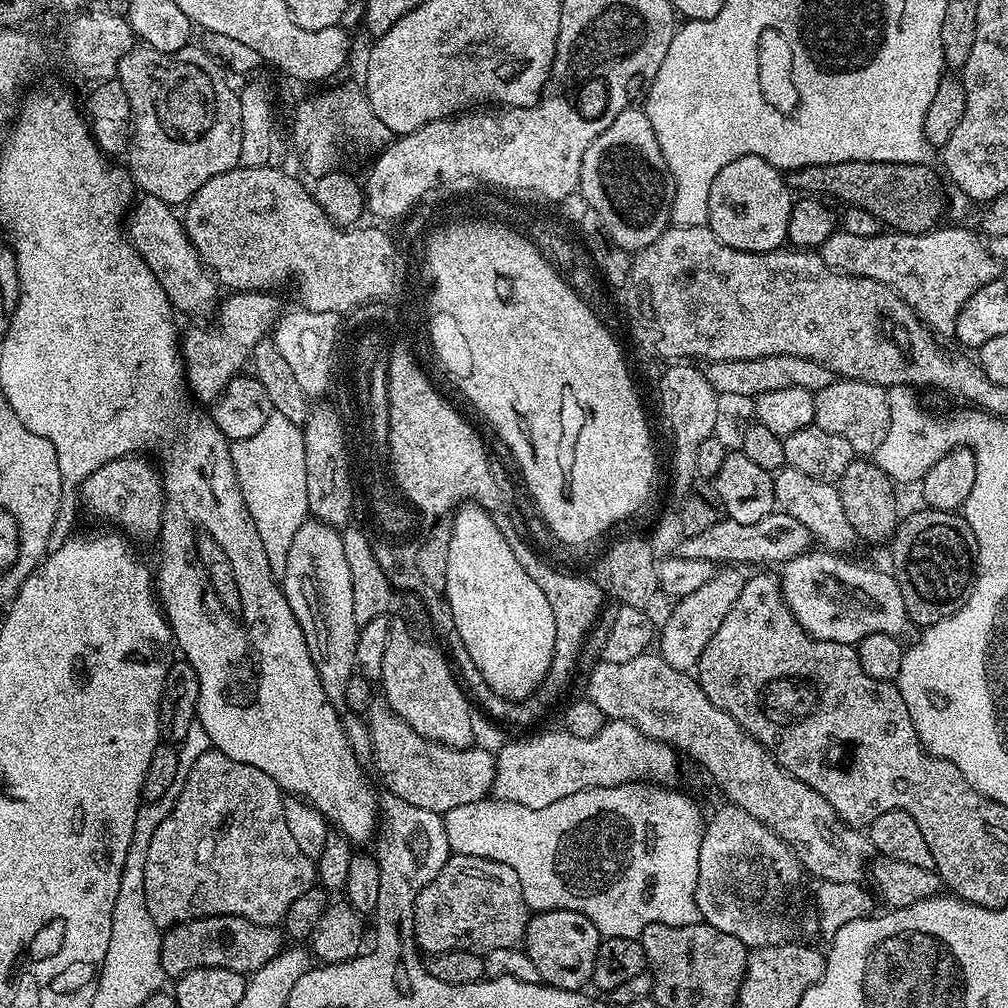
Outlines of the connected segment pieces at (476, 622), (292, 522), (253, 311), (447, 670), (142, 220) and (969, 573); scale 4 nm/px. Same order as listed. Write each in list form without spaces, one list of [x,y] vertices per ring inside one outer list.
[[[468,502],[463,507],[465,508],[461,512],[457,511],[451,519],[452,537],[449,542],[449,554],[446,558],[446,588],[444,596],[448,600],[450,611],[453,614],[454,636],[455,639],[461,640],[463,645],[466,646],[466,650],[470,654],[474,665],[481,672],[481,678],[497,694],[504,696],[506,699],[526,699],[527,696],[537,691],[540,683],[543,682],[544,675],[546,675],[549,666],[551,666],[551,658],[554,654],[554,610],[550,610],[550,602],[546,602],[546,594],[542,594],[542,589],[538,586],[538,582],[534,582],[526,574],[526,570],[522,570],[517,559],[514,558],[514,553],[507,546],[506,540],[498,530],[495,519],[489,516],[479,504]]]
[[[273,411],[272,416],[266,418],[266,426],[262,426],[258,434],[250,434],[250,438],[235,441],[231,449],[244,509],[248,511],[249,520],[254,522],[254,530],[258,530],[258,538],[262,538],[262,550],[266,550],[266,562],[270,562],[270,570],[274,574],[282,574],[286,570],[294,534],[298,534],[309,515],[306,450],[301,425]]]
[[[233,291],[229,295],[232,297],[225,304],[223,301],[215,313],[216,328],[192,328],[185,336],[183,333],[182,359],[186,369],[186,383],[197,401],[215,401],[228,381],[243,369],[240,367],[249,363],[255,344],[273,331],[278,311],[275,298],[268,292],[271,291]]]
[[[393,619],[390,623],[390,635],[386,638],[386,654],[382,654],[382,674],[379,678],[379,683],[384,684],[382,699],[391,706],[398,718],[406,721],[422,738],[438,740],[446,748],[467,748],[473,743],[472,712],[468,709],[470,700],[461,681],[454,675],[449,657],[441,649],[440,652],[434,645],[411,636],[402,621]]]
[[[141,195],[135,201],[131,213],[132,222],[126,228],[127,239],[136,253],[150,266],[162,290],[166,290],[168,301],[171,302],[173,309],[182,308],[186,312],[210,311],[211,313],[218,304],[218,299],[216,300],[218,281],[201,260],[196,247],[188,240],[181,217],[177,213],[175,216],[172,212],[175,211],[156,196]]]
[[[925,507],[924,512],[912,512],[896,526],[896,535],[890,541],[892,548],[891,571],[902,590],[902,602],[906,602],[908,619],[913,625],[937,624],[953,616],[968,598],[976,575],[976,539],[963,515],[956,512],[940,512]]]

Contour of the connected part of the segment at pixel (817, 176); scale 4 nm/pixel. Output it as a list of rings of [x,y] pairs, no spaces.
[[[847,160],[846,162],[838,162],[837,164],[815,164],[814,166],[808,166],[806,168],[794,168],[787,173],[786,179],[788,181],[788,187],[793,190],[799,190],[801,188],[801,193],[804,194],[819,194],[823,196],[835,196],[837,201],[841,205],[854,207],[861,207],[866,211],[869,211],[874,218],[880,220],[880,223],[884,226],[887,226],[889,229],[898,231],[898,232],[931,232],[933,228],[937,227],[941,223],[940,220],[946,216],[946,196],[944,200],[944,184],[945,181],[927,165],[921,164],[891,164],[890,162],[878,162],[877,160]]]

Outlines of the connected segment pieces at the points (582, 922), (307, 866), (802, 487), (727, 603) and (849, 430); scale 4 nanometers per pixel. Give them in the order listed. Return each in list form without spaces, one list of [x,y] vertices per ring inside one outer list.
[[[559,908],[529,915],[522,947],[528,953],[530,962],[538,966],[538,974],[543,983],[578,992],[592,979],[594,958],[598,954],[601,939],[600,932],[594,922],[590,922],[590,918],[574,910]]]
[[[210,750],[206,754],[202,754],[202,758],[198,758],[198,762],[194,762],[194,766],[178,794],[176,804],[162,822],[162,826],[158,826],[158,830],[154,830],[154,838],[150,838],[150,850],[146,850],[146,910],[150,910],[150,918],[154,918],[157,928],[161,930],[171,928],[173,924],[184,924],[187,920],[197,920],[200,916],[241,916],[250,922],[276,926],[283,921],[294,898],[306,894],[306,890],[313,887],[316,879],[315,863],[309,856],[302,854],[302,850],[298,850],[294,837],[290,835],[290,830],[286,827],[282,790],[273,782],[270,774],[266,774],[246,762],[234,762],[234,758]]]
[[[783,467],[772,477],[776,490],[776,499],[782,511],[790,518],[798,518],[808,527],[817,541],[821,540],[825,549],[836,554],[847,553],[847,548],[858,544],[854,526],[850,526],[850,518],[846,518],[846,510],[842,510],[840,489],[835,483],[826,480],[812,480],[810,474],[802,474],[802,470]]]
[[[721,567],[719,571],[717,571],[716,576],[714,578],[710,578],[710,582],[706,582],[706,586],[701,586],[699,590],[694,590],[694,594],[690,594],[689,596],[683,597],[683,599],[681,599],[679,603],[677,603],[680,605],[678,605],[677,608],[674,609],[673,612],[669,614],[668,621],[665,622],[664,628],[662,624],[662,631],[659,633],[658,636],[659,655],[663,656],[666,662],[670,662],[670,666],[674,666],[680,672],[688,672],[689,670],[695,669],[696,663],[699,662],[699,660],[702,658],[702,650],[706,650],[706,646],[708,645],[710,640],[714,638],[714,634],[716,633],[718,628],[722,626],[722,622],[724,621],[726,616],[730,614],[730,610],[734,606],[734,602],[738,598],[738,594],[742,594],[742,590],[744,589],[745,579],[746,579],[745,573],[743,574],[740,573],[738,569]]]
[[[836,378],[821,392],[815,393],[815,398],[815,427],[826,430],[830,434],[838,434],[838,438],[846,438],[846,442],[850,442],[853,453],[873,454],[885,441],[886,430],[890,429],[891,416],[888,389],[883,384]]]

